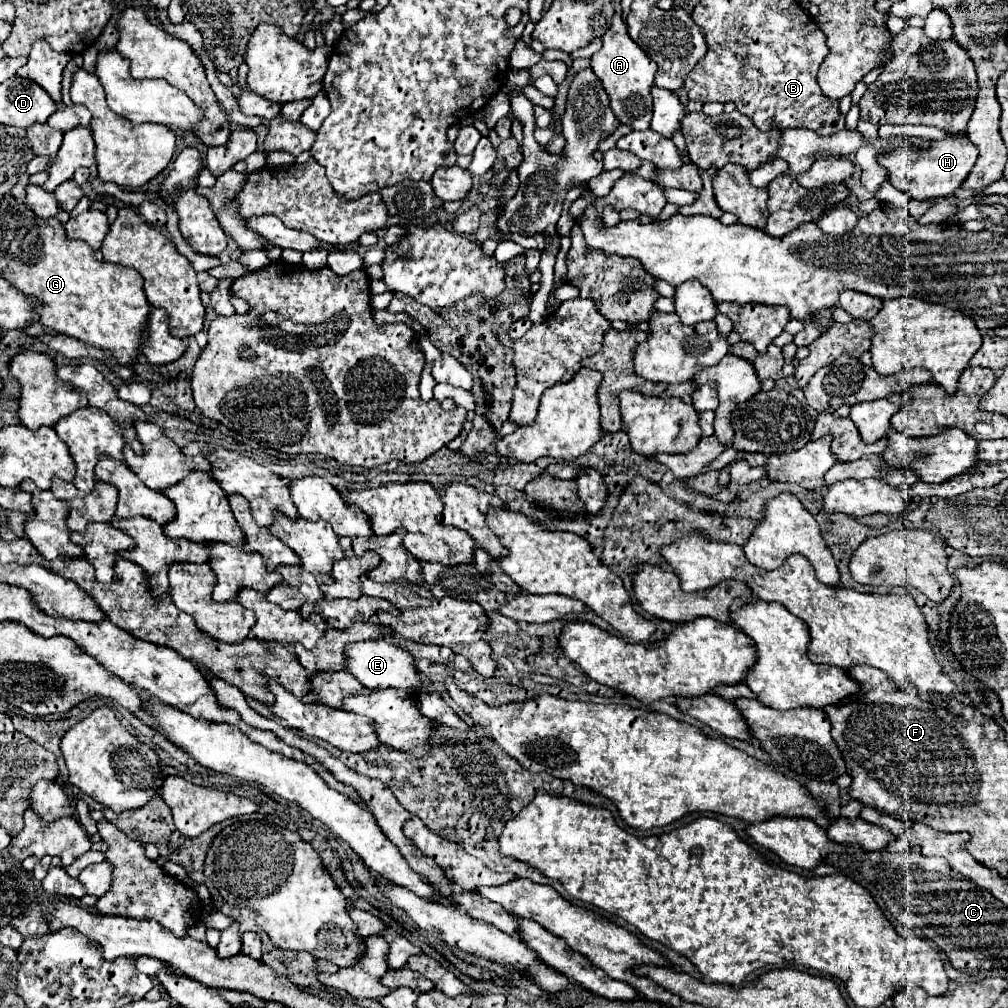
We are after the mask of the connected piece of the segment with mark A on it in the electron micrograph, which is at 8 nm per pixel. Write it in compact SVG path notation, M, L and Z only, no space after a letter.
M620 16L612 18L612 26L604 34L604 46L600 52L592 56L592 70L600 78L608 98L610 98L610 108L614 116L622 122L628 124L632 130L648 130L650 120L652 120L652 96L650 88L654 84L654 74L656 74L656 62L646 56L644 50L628 36L626 24L622 22Z

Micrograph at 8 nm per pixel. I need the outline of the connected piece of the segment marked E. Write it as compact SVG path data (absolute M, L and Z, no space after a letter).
M386 640L382 642L356 642L356 644L348 644L348 652L346 652L346 668L350 674L354 674L358 678L358 682L362 682L366 688L370 690L384 690L384 688L402 688L402 690L410 690L410 692L418 692L424 690L428 692L418 676L418 668L416 668L416 660L414 656L400 648L394 646Z

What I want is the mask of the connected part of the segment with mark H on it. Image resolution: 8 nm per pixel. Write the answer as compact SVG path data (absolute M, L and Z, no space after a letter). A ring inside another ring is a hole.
M946 132L948 136L944 140L930 142L928 150L916 150L910 146L900 146L900 150L878 154L876 162L890 170L890 184L894 188L906 192L914 200L934 200L934 198L946 198L954 194L956 188L962 186L964 178L970 174L970 170L978 158L978 148L970 142L966 132ZM920 160L920 166L916 162Z

